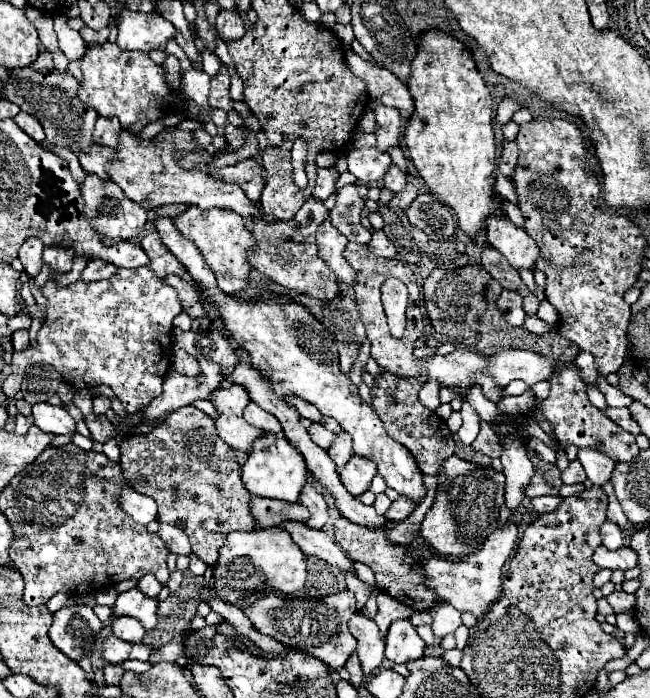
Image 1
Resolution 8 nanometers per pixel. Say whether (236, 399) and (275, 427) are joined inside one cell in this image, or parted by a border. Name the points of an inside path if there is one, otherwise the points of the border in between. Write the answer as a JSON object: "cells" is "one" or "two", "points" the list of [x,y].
{"cells":"two","points":[[248,401],[247,407],[244,409],[244,419],[250,425],[253,425],[258,429],[262,429],[262,431],[265,432]]}

